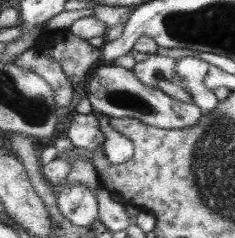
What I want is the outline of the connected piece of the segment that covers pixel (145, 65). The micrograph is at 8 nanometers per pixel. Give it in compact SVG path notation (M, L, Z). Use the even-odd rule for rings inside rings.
M147 54L144 61L136 62L132 68L133 74L145 85L158 88L159 80L171 80L175 83L180 78L176 73L176 59L161 54Z

